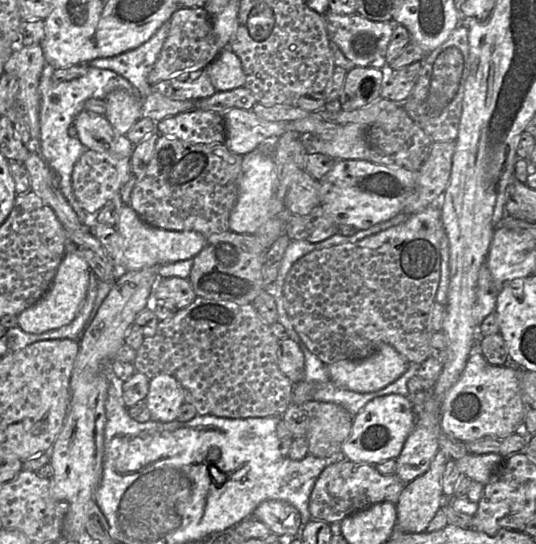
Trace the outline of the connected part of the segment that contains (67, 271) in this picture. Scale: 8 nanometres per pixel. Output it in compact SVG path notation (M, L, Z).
M67 251L60 263L52 285L34 305L18 315L17 326L31 334L41 334L71 323L86 298L89 286L90 267L84 258Z

